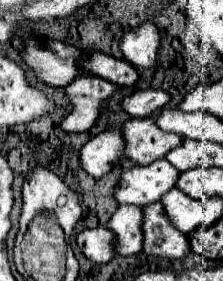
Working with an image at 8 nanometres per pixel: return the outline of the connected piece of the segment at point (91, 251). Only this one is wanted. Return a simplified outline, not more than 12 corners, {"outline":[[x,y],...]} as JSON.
{"outline":[[104,226],[82,230],[78,246],[96,264],[118,256],[116,236]]}

